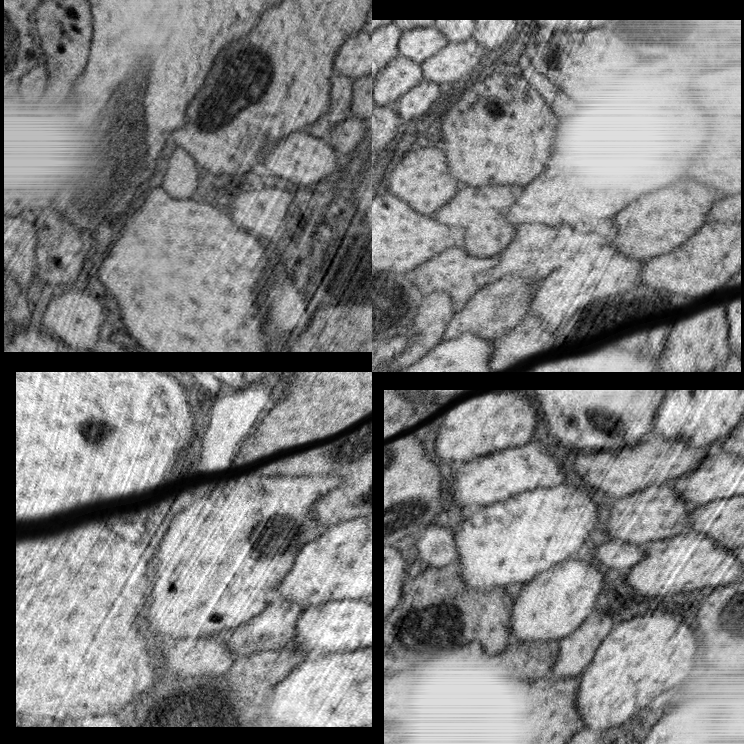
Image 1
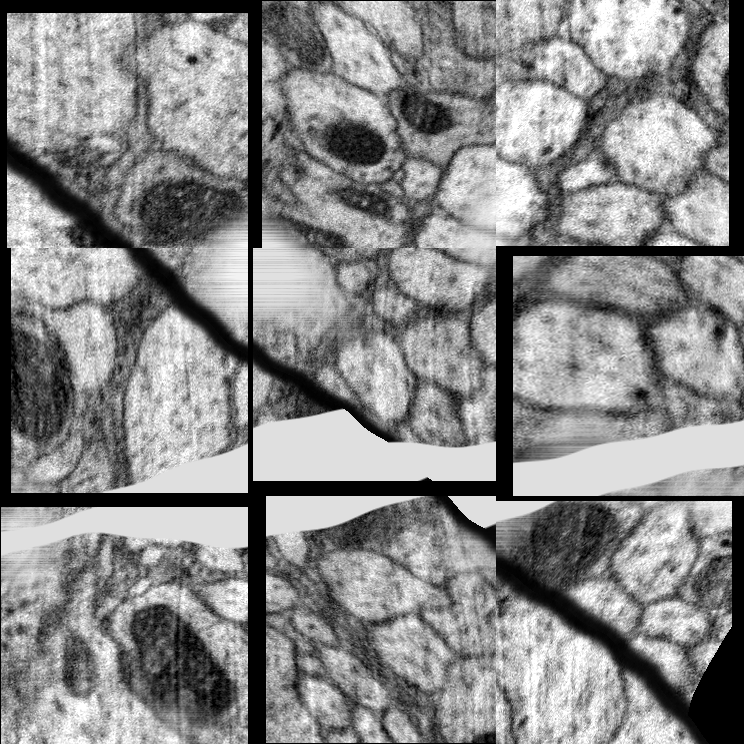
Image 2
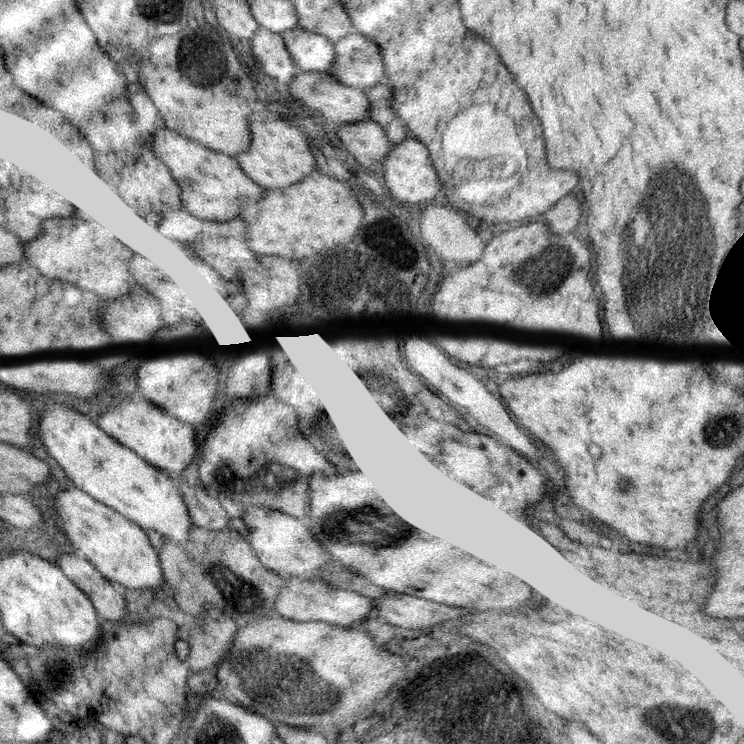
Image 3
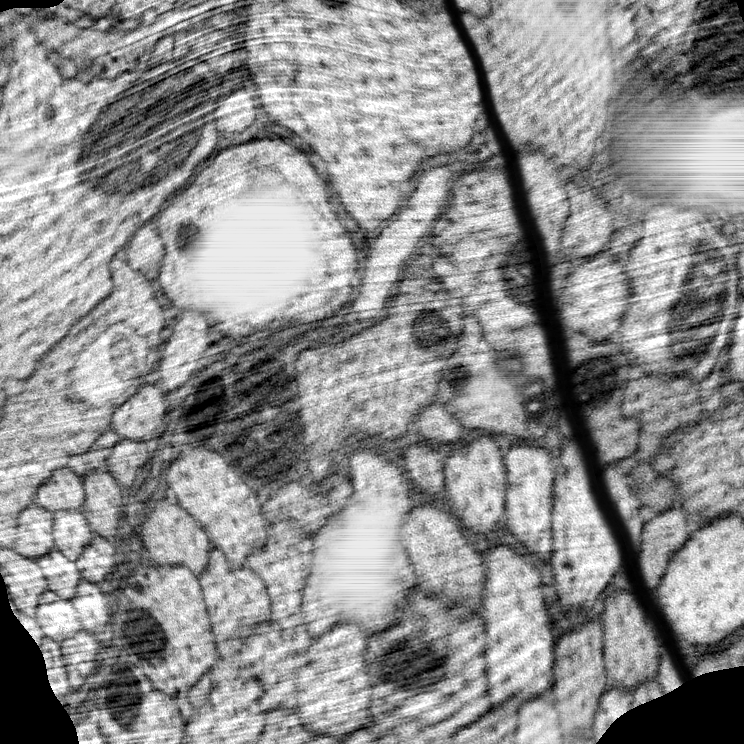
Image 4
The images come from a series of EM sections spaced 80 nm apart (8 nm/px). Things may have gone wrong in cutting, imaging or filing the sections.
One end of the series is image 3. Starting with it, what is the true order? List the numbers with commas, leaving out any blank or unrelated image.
3, 4, 1, 2

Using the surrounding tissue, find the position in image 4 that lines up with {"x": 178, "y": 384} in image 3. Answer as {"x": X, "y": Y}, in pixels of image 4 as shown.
{"x": 476, "y": 501}

